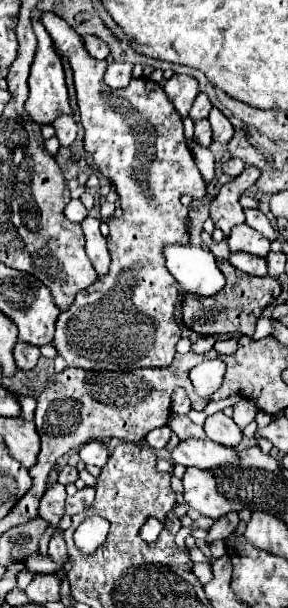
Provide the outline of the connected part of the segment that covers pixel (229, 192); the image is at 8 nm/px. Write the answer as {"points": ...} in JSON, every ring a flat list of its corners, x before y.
{"points":[[245,166,243,174,239,174,219,190,215,200,211,202,211,220,215,222,215,228,221,228,225,234,229,234,233,226,243,224,245,216,239,204,239,196,243,190,255,184,259,176,261,176,259,168]]}

